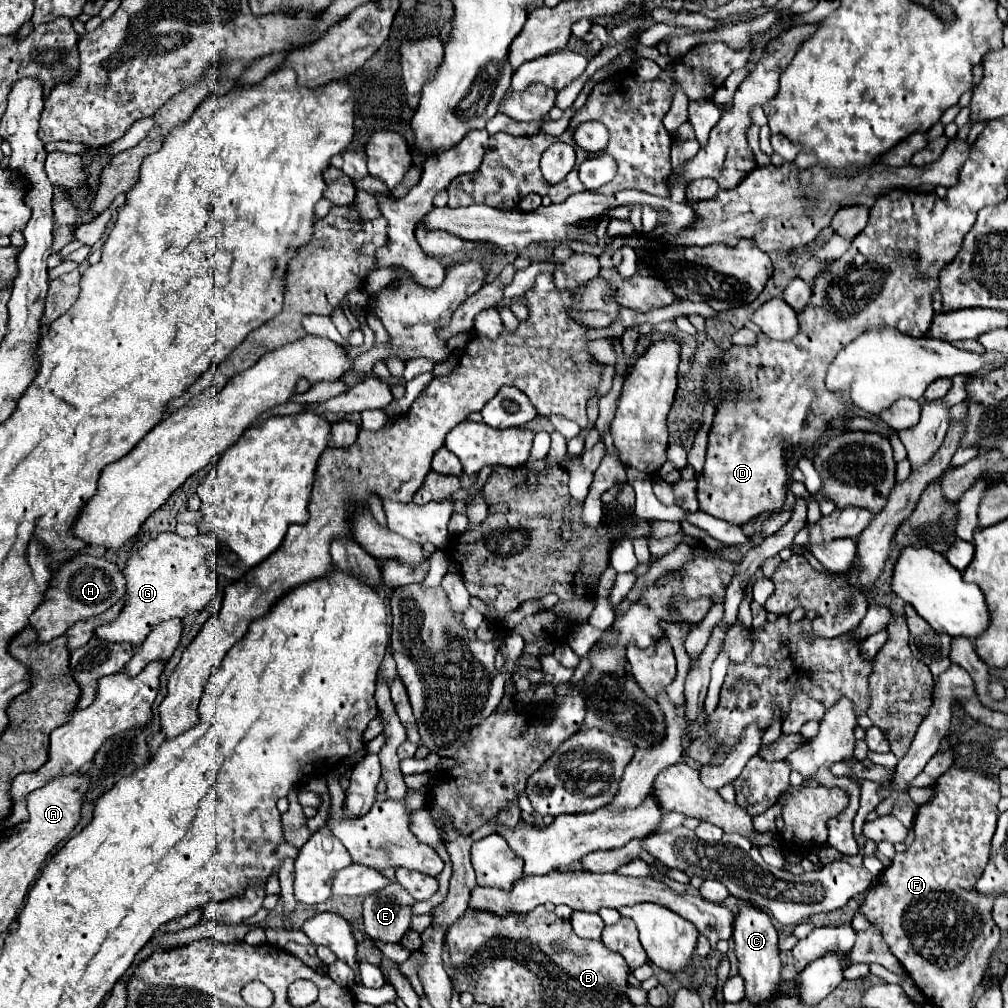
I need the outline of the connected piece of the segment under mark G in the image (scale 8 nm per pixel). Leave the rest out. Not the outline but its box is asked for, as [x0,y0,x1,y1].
[95,532,217,646]

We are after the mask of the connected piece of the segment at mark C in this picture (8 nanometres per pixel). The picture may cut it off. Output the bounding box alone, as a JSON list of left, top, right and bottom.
[733,900,781,1002]

